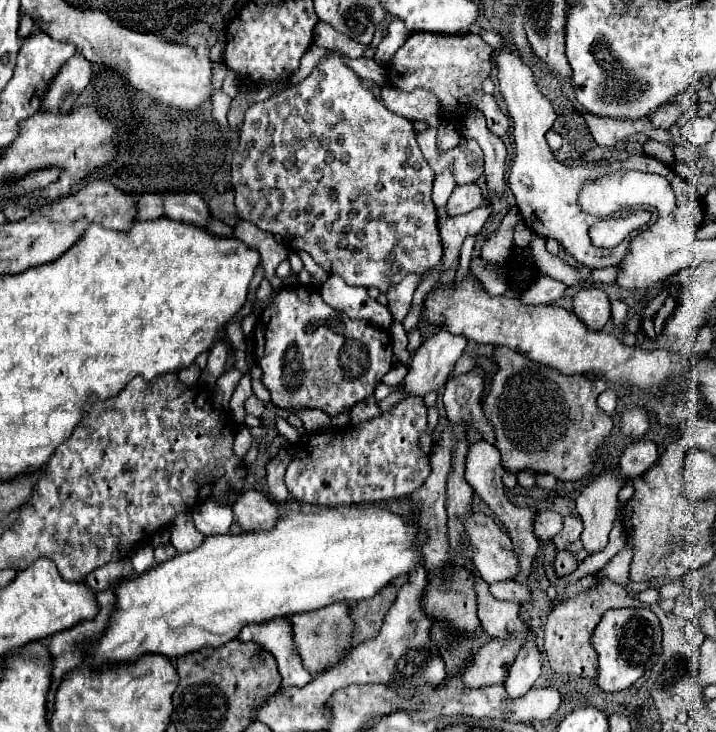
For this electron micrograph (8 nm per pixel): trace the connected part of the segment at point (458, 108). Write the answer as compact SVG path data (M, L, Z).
M414 32L396 50L388 66L384 64L388 82L404 92L414 88L426 88L436 94L442 120L460 122L468 114L478 112L474 106L474 96L482 92L482 80L490 76L492 70L492 48L474 32L466 36L430 36L430 32Z

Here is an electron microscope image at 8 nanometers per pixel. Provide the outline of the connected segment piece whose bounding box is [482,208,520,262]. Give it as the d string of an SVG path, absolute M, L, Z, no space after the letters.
M512 208L500 222L496 234L492 234L484 246L482 246L482 258L484 260L490 260L490 262L502 262L506 260L506 256L510 256L512 252L512 246L514 246L514 240L512 240L512 234L514 234L514 226L516 222L520 220L520 214L516 208Z

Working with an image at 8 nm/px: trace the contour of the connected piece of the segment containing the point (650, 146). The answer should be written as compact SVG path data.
M648 140L644 142L644 152L656 160L660 160L662 164L666 166L672 166L674 164L674 154L672 154L672 148L662 144L662 142L654 142L654 140Z

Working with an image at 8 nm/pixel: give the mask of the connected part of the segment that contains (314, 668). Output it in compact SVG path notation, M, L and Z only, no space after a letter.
M334 602L324 608L312 610L312 612L302 612L292 616L292 628L294 628L294 640L298 646L298 654L306 666L306 670L314 676L330 666L334 666L348 650L350 650L350 640L352 640L352 620L348 614L348 604L344 602Z

